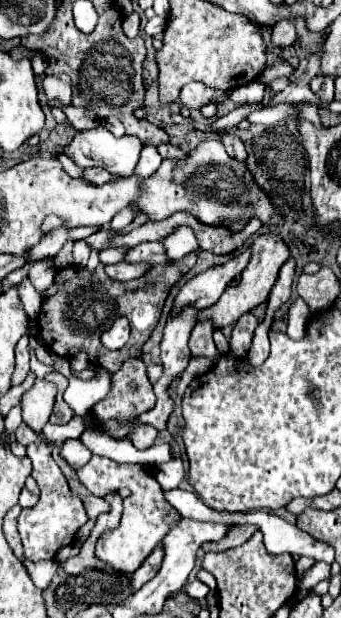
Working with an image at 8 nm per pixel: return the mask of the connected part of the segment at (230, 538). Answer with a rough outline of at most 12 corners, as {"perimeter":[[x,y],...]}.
{"perimeter":[[230,525],[224,539],[204,543],[202,549],[226,551],[246,543],[254,525]]}

